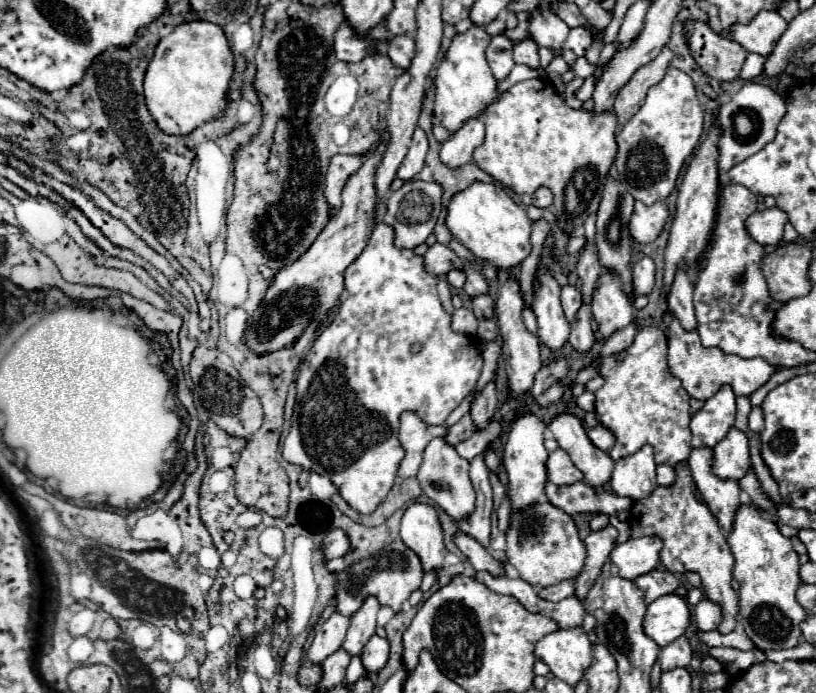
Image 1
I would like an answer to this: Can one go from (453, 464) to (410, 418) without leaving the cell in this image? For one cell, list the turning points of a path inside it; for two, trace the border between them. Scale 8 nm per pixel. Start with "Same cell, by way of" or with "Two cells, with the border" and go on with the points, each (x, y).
Two cells, with the border (417, 476), (427, 445), (429, 445), (429, 443), (435, 437), (440, 437), (444, 434), (447, 434)

